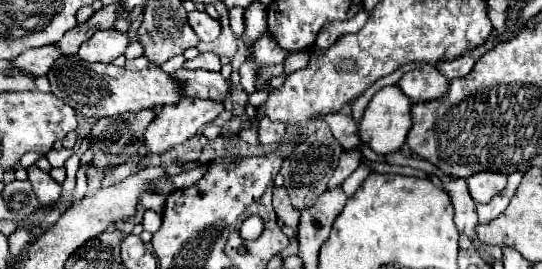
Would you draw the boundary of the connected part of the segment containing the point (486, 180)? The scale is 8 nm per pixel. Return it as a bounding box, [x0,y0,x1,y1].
[466,171,506,203]

